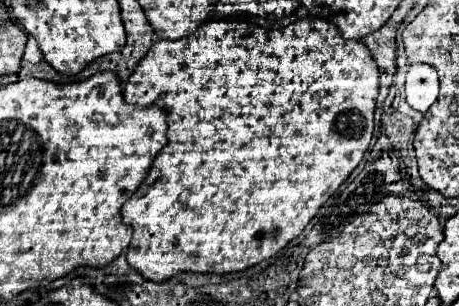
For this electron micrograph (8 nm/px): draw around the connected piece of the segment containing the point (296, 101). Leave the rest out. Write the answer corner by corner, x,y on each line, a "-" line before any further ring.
305,16
285,28
265,30
245,20
211,20
205,22
195,34
179,40
159,40
137,64
135,72
123,88
129,104
151,106
155,100
169,114
169,142
157,154
147,178
137,192
121,208
123,222
133,226
133,238
127,248
127,262
143,278
161,282
177,272
239,272
259,264
265,258
277,254
293,238
297,238
309,220
319,212
327,198
347,180
347,176
359,166
369,142
373,138
373,112
379,96
379,68
369,54
369,48
359,40
345,40
339,28
323,18

